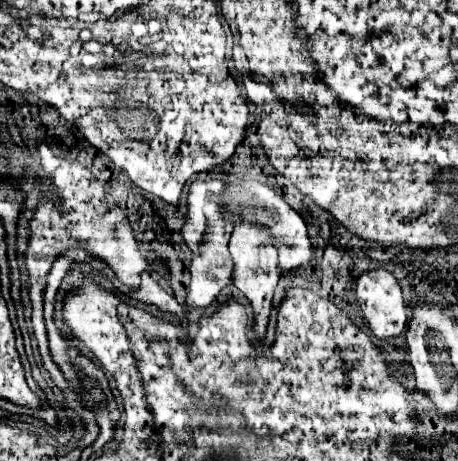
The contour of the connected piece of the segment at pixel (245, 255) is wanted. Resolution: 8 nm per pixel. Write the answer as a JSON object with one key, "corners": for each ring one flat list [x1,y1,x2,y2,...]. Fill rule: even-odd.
{"corners":[[235,226,231,242,229,242,229,252,231,252,231,260,233,260,233,270,235,270,233,284,251,302,253,318,255,318,253,334,257,336,257,340,263,340,265,332,267,332,273,290,279,282,277,248,273,246,273,236,263,226]]}

